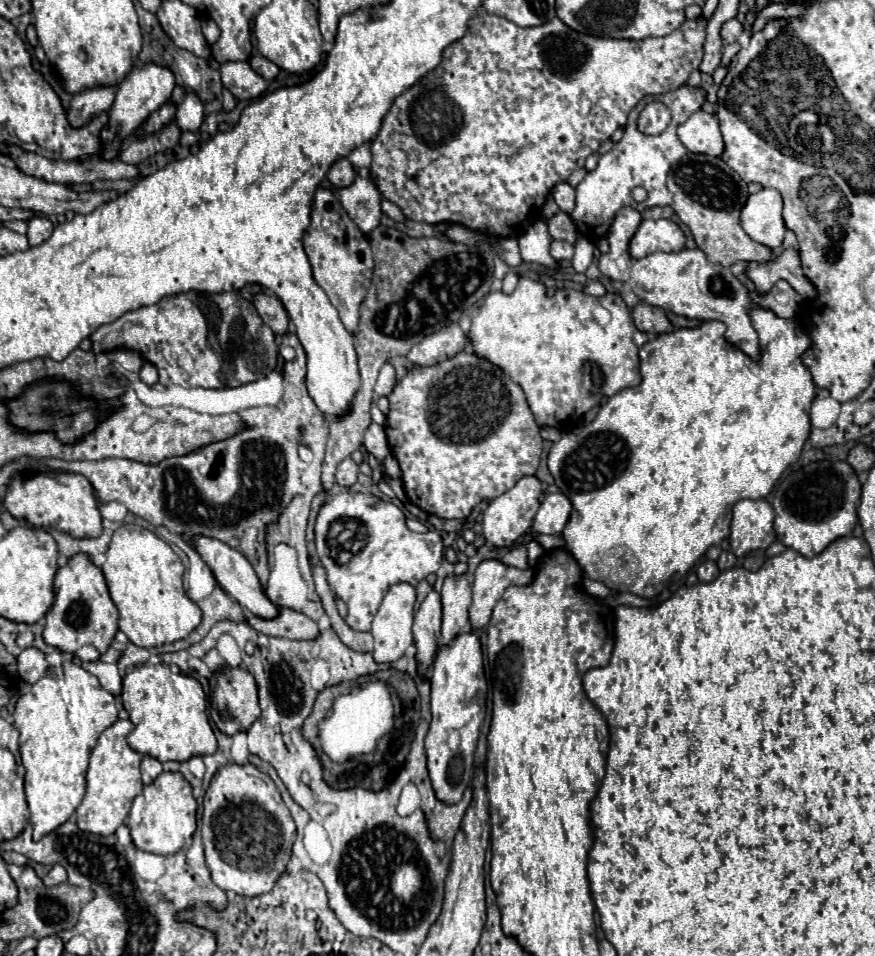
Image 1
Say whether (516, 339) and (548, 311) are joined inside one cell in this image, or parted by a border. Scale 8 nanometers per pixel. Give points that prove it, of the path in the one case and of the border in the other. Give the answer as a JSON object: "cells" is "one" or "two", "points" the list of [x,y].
{"cells":"one","points":[[530,325]]}

